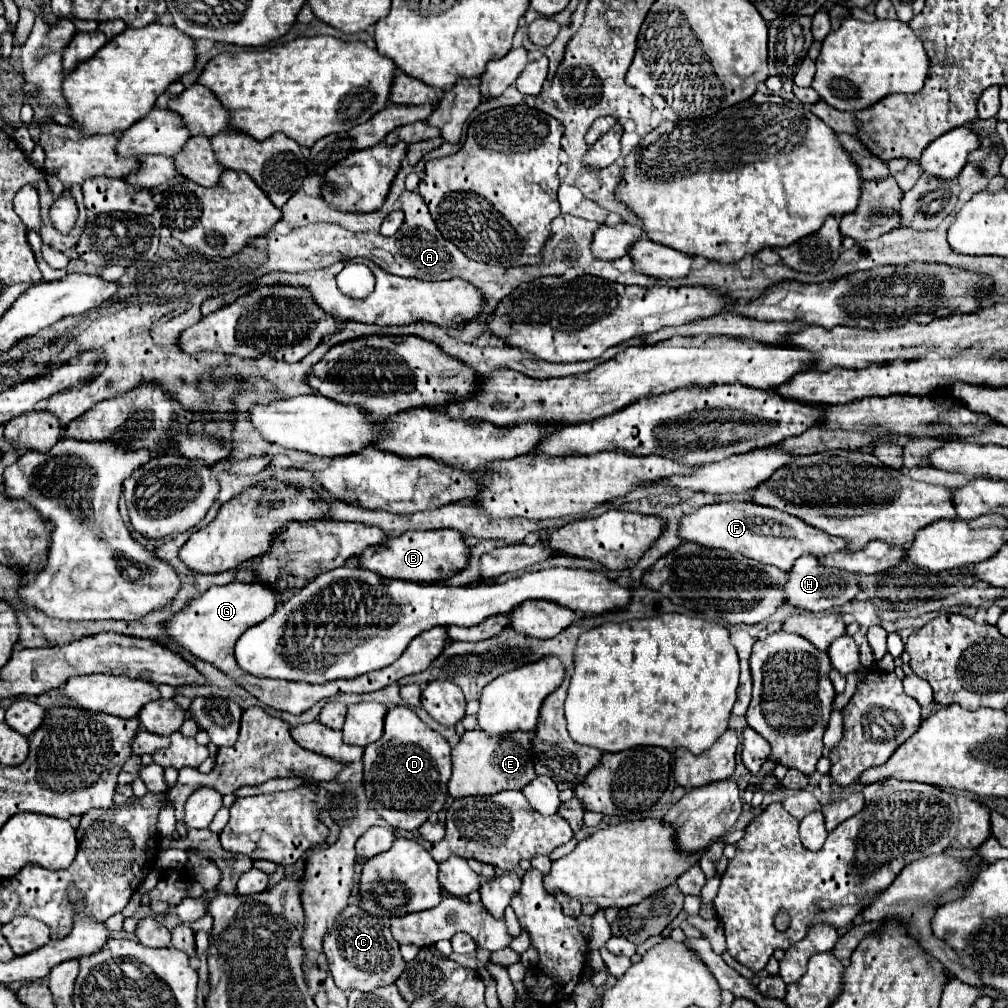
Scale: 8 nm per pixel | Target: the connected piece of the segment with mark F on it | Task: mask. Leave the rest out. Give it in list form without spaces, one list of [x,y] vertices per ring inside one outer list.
[[[718,502],[702,506],[694,514],[682,518],[680,538],[708,548],[722,548],[732,554],[738,552],[762,564],[772,564],[784,572],[788,572],[790,566],[794,566],[794,560],[802,554],[822,558],[846,548],[846,540],[830,536],[804,520],[798,520],[796,516],[788,516],[786,512],[778,512],[754,502]]]

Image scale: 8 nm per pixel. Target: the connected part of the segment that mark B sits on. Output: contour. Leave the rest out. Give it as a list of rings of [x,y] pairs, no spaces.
[[[440,528],[434,532],[404,532],[398,538],[388,538],[386,544],[366,548],[360,556],[360,566],[368,568],[384,578],[402,578],[410,582],[438,582],[454,576],[460,568],[466,568],[470,560],[470,546],[460,532],[452,528]]]

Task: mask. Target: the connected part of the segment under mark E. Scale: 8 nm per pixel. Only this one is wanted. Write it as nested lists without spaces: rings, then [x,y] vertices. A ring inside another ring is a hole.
[[[480,728],[466,730],[460,736],[460,742],[452,748],[452,776],[448,780],[448,794],[452,798],[464,798],[490,796],[500,790],[522,790],[536,776],[530,740],[532,732],[486,736]]]

